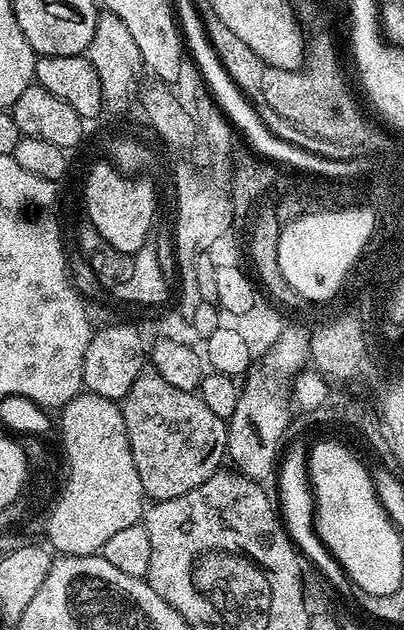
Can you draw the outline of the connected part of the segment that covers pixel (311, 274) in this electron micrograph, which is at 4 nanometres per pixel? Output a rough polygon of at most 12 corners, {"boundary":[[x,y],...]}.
{"boundary":[[363,207],[282,225],[280,271],[303,301],[330,300],[370,232]]}

